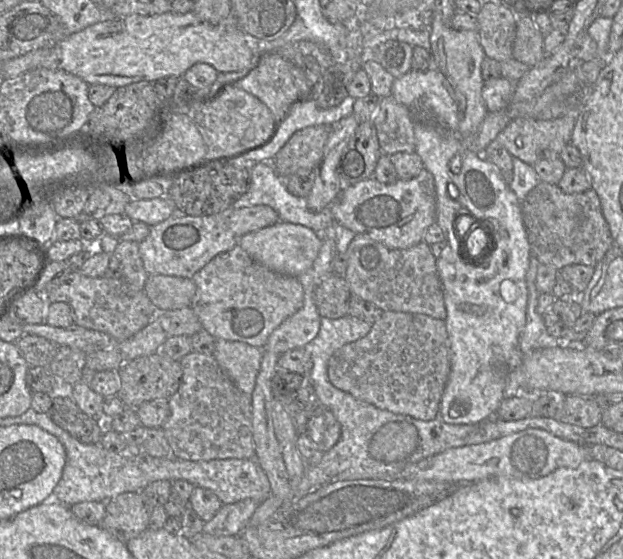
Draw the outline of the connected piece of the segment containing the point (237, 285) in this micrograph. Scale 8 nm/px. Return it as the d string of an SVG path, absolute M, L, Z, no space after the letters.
M238 244L233 249L216 255L191 279L196 285L196 293L190 307L198 316L203 330L215 338L240 341L260 349L265 347L271 333L303 304L303 287L296 277L275 272L258 263Z

